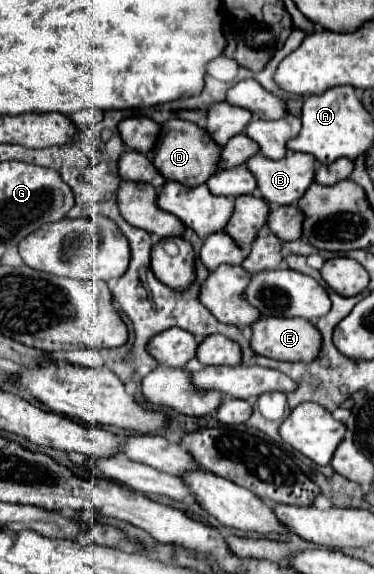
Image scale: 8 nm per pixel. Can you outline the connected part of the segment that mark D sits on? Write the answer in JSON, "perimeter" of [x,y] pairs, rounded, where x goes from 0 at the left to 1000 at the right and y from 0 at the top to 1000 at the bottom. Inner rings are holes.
{"perimeter":[[[449,209],[433,220],[433,233],[417,251],[406,282],[433,300],[439,310],[471,314],[471,317],[513,328],[513,324],[551,321],[556,310],[583,300],[578,282],[588,279],[588,261],[594,258],[578,254],[578,247],[567,247],[561,233],[545,223],[535,223],[513,213],[497,213],[497,209]]]}

